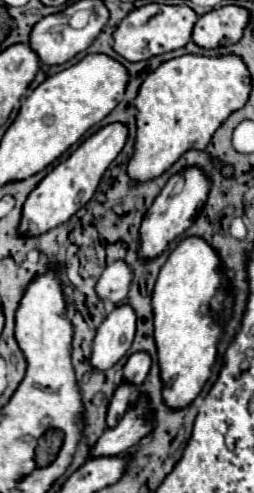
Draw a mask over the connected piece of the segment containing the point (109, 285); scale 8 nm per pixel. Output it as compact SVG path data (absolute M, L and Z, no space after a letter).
M115 261L105 267L99 283L97 283L97 295L101 299L111 299L115 303L121 303L129 291L129 283L133 279L133 271L127 263Z

